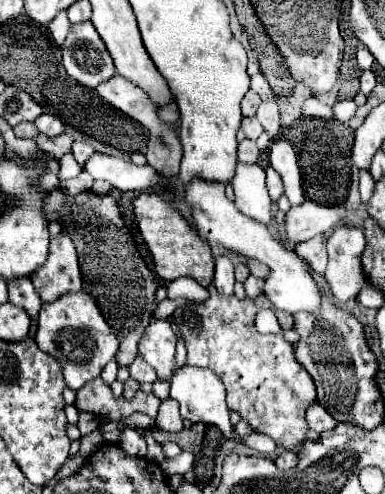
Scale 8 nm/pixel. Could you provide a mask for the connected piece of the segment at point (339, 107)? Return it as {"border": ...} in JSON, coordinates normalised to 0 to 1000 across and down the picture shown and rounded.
{"border":[[[883,204],[883,209],[873,209],[873,213],[868,213],[873,241],[878,241],[878,245],[888,245],[888,249],[909,245],[909,237],[919,233],[919,225],[925,225],[925,209],[919,209],[919,204]]]}

